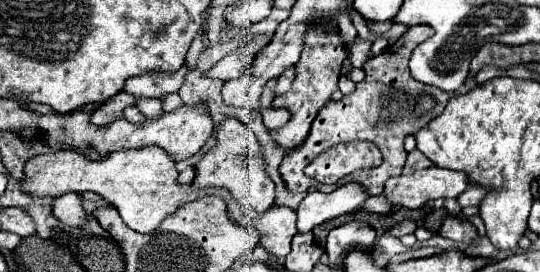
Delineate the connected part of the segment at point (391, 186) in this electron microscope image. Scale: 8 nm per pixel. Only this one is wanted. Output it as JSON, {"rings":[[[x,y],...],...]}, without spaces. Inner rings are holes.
{"rings":[[[430,166],[414,174],[402,174],[386,180],[382,194],[390,204],[414,210],[436,198],[456,198],[466,190],[466,186],[470,186],[466,174]]]}

